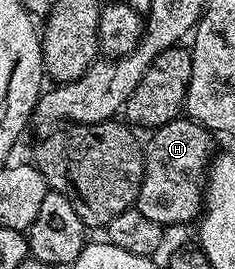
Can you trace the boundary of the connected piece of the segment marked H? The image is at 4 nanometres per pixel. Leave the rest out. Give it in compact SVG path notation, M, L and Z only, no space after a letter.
M186 115L159 126L145 141L143 178L134 208L153 219L153 223L170 227L194 222L205 208L205 178L212 160L213 134L204 125L198 125Z

